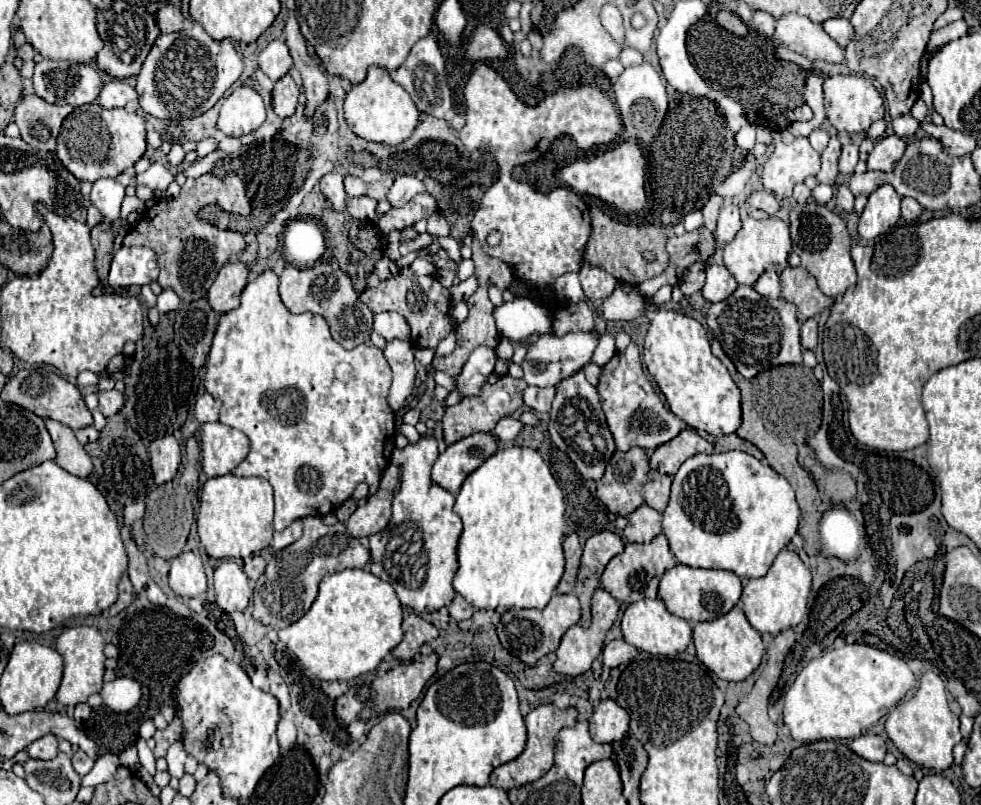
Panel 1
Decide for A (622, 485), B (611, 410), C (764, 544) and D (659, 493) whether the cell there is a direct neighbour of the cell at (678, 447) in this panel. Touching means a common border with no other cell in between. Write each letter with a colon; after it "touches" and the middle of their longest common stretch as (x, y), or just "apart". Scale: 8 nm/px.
A: touches (648, 463)
B: touches (669, 440)
C: touches (691, 457)
D: touches (663, 474)

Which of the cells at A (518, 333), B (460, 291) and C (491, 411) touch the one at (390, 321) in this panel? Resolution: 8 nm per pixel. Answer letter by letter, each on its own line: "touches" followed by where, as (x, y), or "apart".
A: apart
B: apart
C: apart

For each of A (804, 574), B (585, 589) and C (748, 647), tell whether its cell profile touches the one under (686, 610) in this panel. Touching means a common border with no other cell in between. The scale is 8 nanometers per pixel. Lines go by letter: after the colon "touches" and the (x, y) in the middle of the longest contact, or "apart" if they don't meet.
A: touches (741, 593)
B: apart
C: touches (716, 617)

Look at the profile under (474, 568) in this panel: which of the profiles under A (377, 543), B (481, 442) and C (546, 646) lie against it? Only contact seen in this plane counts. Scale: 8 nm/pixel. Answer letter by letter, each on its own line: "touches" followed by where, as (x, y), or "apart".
A: touches (457, 543)
B: touches (476, 469)
C: touches (530, 607)

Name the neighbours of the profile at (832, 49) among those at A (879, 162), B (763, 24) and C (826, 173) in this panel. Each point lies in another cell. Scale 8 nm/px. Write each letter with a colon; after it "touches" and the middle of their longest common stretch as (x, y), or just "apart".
A: apart
B: touches (775, 28)
C: apart

